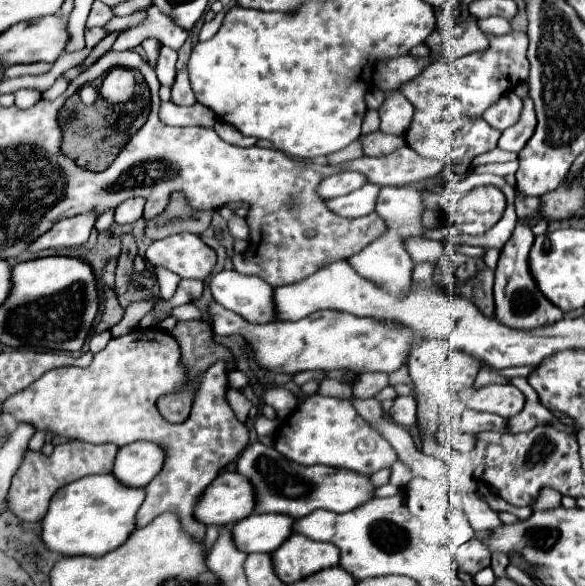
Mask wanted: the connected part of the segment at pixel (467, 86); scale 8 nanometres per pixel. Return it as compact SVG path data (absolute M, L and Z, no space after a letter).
M512 31L510 35L504 35L504 37L490 37L490 49L486 49L482 53L472 53L472 55L460 57L460 59L452 61L450 65L446 65L446 69L444 69L444 63L442 65L432 63L420 75L416 75L414 79L406 81L400 87L400 93L414 105L414 121L410 123L410 129L406 131L404 139L418 155L438 159L440 163L444 163L446 179L456 179L456 181L462 179L466 175L466 171L470 169L472 159L476 155L482 155L496 147L496 143L500 139L500 131L492 129L482 119L482 113L490 105L494 105L502 93L516 87L516 83L520 85L528 77L526 49L528 49L528 37L524 33Z

